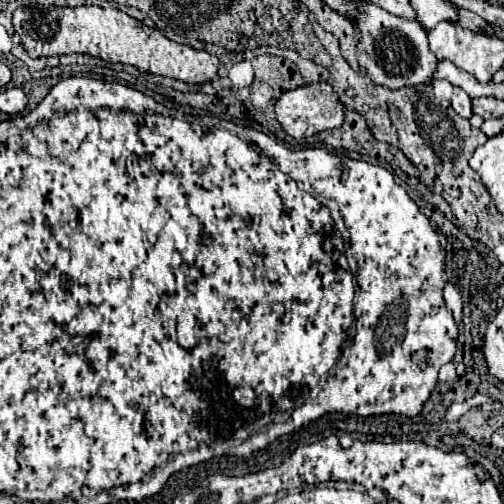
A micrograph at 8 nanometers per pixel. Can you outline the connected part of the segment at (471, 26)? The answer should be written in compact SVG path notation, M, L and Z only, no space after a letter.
M459 8L459 20L457 20L463 28L467 28L467 30L473 30L473 32L483 32L485 34L485 26L487 26L487 22L481 18L481 16L477 16L475 12L469 12L469 10L463 10L463 8Z

